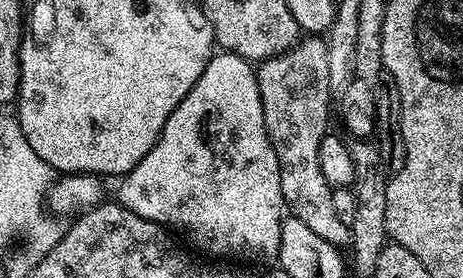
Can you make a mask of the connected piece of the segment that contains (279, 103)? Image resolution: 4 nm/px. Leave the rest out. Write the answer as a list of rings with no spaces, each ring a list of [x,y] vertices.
[[[310,34],[305,38],[299,39],[294,47],[289,48],[286,52],[281,52],[278,56],[273,56],[267,60],[261,61],[256,68],[258,74],[258,89],[260,90],[260,102],[264,106],[264,126],[268,138],[272,142],[272,146],[276,150],[276,158],[280,162],[280,190],[282,191],[282,199],[285,207],[288,209],[289,215],[300,218],[300,222],[304,222],[304,226],[308,226],[308,230],[313,230],[320,238],[324,238],[324,242],[335,246],[346,246],[350,243],[350,226],[344,222],[340,222],[340,218],[336,215],[336,209],[332,203],[332,194],[334,188],[324,178],[324,172],[320,170],[320,142],[326,135],[330,124],[330,93],[332,87],[329,76],[329,51],[326,49],[326,40],[321,35]]]

